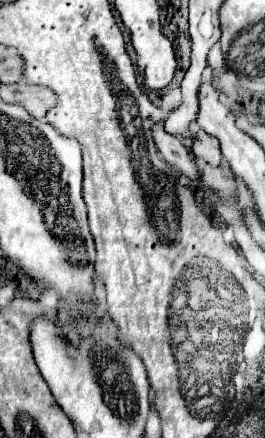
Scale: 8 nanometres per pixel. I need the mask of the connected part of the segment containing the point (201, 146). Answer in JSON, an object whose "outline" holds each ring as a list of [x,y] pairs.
{"outline":[[[199,130],[193,138],[193,154],[207,160],[207,162],[211,162],[213,166],[221,162],[221,148],[217,144],[217,138],[209,136],[203,130]]]}

